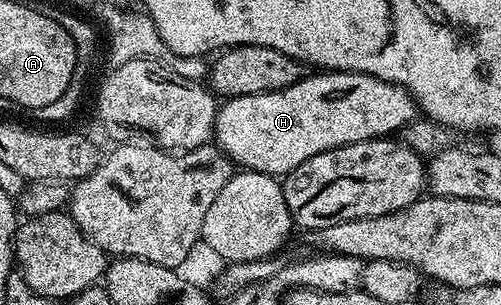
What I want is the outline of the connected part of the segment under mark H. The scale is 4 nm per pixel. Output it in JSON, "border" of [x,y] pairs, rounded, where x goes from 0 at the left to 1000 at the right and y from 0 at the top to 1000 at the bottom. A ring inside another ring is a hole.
{"border":[[[651,233],[619,243],[565,298],[525,311],[469,311],[453,321],[445,334],[451,338],[445,351],[441,341],[433,354],[423,456],[435,492],[455,511],[461,538],[495,561],[567,580],[575,564],[607,541],[615,515],[631,515],[631,502],[647,502],[737,456],[784,446],[830,387],[826,325],[804,285],[792,285],[788,272],[768,272],[764,259],[723,246],[715,233]]]}

